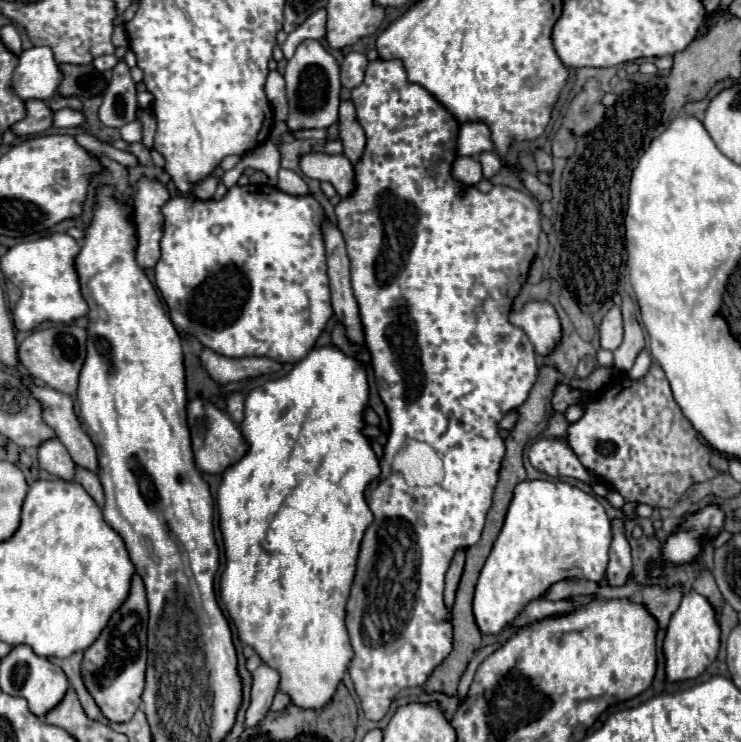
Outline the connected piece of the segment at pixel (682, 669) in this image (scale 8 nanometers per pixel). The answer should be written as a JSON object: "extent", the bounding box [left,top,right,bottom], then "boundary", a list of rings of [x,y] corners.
{"extent":[664,590,720,682],"boundary":[[[692,590],[682,598],[682,604],[678,612],[674,612],[664,638],[668,680],[676,682],[700,676],[716,660],[718,648],[720,648],[720,622],[716,618],[716,610],[706,596]]]}

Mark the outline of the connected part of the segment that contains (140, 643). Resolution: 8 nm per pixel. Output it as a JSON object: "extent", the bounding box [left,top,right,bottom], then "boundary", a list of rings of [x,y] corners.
{"extent":[80,574,148,722],"boundary":[[[134,574],[130,596],[120,606],[120,610],[114,612],[114,616],[110,618],[108,626],[102,630],[98,640],[84,652],[80,672],[84,686],[92,694],[100,712],[110,722],[128,722],[140,706],[146,670],[146,620],[148,620],[148,604],[144,584],[142,578]]]}

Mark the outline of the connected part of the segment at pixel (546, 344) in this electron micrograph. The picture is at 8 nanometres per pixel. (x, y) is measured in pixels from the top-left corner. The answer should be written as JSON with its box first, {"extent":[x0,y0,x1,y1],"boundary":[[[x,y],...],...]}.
{"extent":[510,302,562,356],"boundary":[[[528,302],[520,312],[510,314],[512,324],[520,326],[540,356],[550,354],[562,340],[560,318],[550,302]]]}

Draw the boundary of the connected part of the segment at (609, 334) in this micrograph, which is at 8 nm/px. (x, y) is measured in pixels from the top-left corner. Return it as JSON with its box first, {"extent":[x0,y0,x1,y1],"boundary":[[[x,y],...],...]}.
{"extent":[600,306,622,350],"boundary":[[[612,306],[600,324],[600,346],[616,350],[622,344],[622,314],[618,306]]]}

